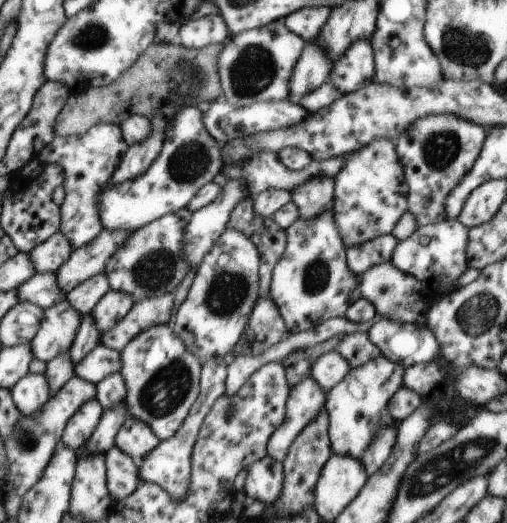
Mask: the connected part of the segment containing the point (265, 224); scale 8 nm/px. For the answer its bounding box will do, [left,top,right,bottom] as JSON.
[227,197,286,299]

